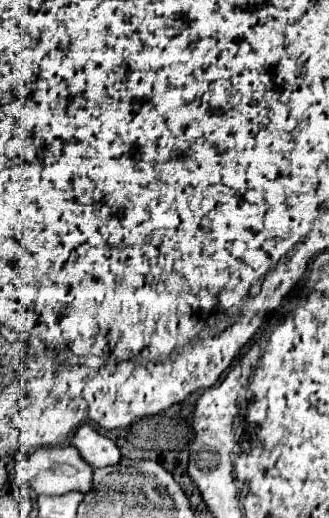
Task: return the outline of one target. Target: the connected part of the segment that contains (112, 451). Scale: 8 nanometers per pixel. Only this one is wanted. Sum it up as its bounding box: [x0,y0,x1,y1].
[71,425,121,469]

